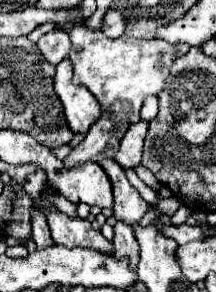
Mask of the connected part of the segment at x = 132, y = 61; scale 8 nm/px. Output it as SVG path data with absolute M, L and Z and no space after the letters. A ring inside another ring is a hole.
M83 23L73 25L69 31L71 37L71 53L69 61L73 65L73 81L77 85L85 85L101 105L99 121L89 129L85 139L71 149L71 153L63 159L65 169L83 165L85 161L101 161L113 159L119 151L119 139L127 127L139 121L139 109L147 95L157 95L171 71L175 61L175 45L163 39L131 39L127 35L119 39L109 39L101 31L93 31Z

